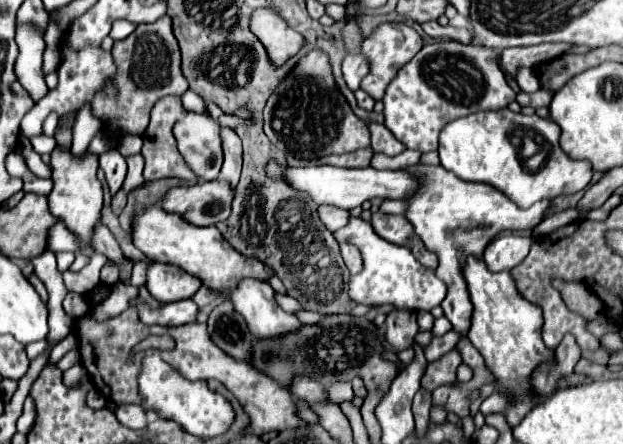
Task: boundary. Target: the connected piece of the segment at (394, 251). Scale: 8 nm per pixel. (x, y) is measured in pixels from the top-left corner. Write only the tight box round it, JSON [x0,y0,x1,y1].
[333,217,447,311]

